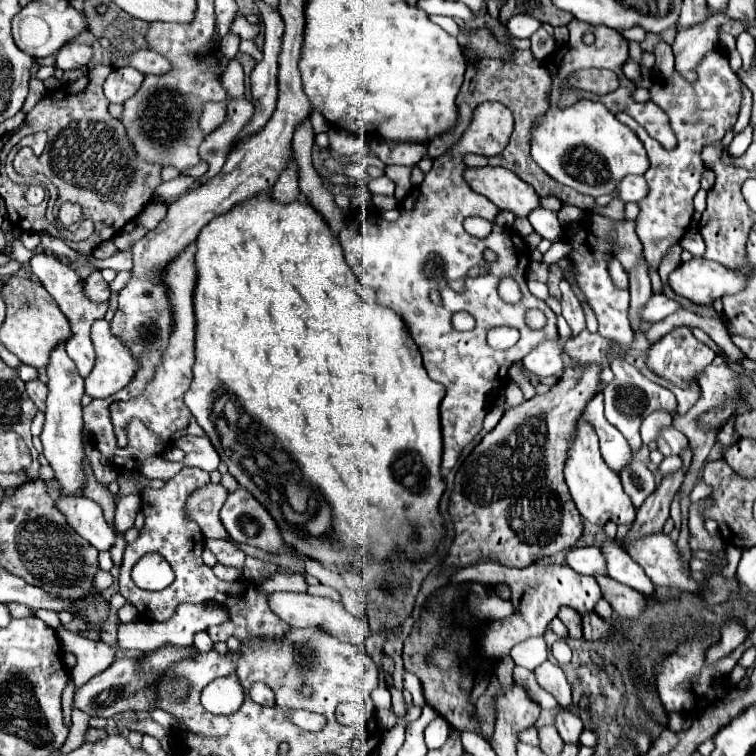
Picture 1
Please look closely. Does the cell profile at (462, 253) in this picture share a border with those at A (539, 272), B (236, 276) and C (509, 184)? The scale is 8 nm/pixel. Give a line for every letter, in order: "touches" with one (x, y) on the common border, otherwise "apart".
A: touches (526, 271)
B: touches (418, 352)
C: touches (479, 192)

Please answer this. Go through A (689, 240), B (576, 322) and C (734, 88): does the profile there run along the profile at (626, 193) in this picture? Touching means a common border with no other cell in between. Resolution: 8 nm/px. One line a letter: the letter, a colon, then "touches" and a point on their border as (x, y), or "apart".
A: apart
B: apart
C: touches (648, 189)

